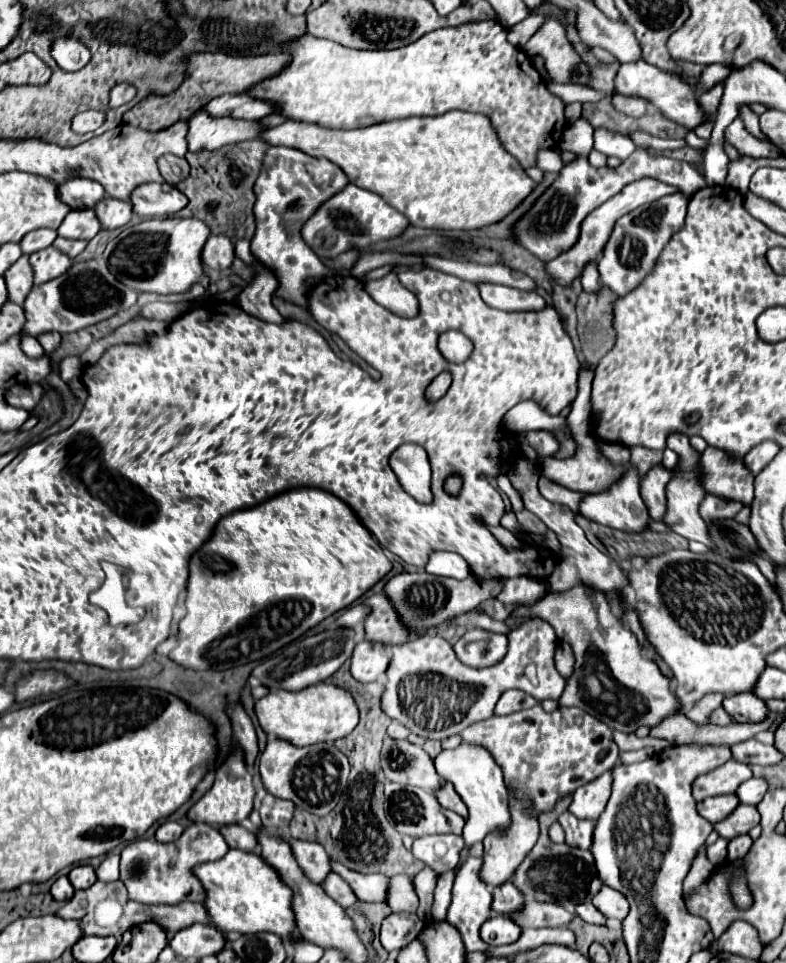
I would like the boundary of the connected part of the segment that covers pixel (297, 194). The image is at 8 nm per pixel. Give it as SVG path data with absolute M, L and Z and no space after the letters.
M270 147L264 169L254 185L256 193L256 233L252 237L252 255L260 265L270 269L279 282L276 295L308 310L306 281L326 279L330 269L300 237L300 225L324 203L348 185L344 171L324 157L312 157L292 147Z

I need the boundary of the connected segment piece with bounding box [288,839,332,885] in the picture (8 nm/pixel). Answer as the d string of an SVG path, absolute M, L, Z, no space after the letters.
M288 839L288 843L292 845L292 853L294 853L298 865L304 869L304 873L310 877L310 881L322 885L324 879L328 877L328 873L332 871L330 857L324 851L324 847L320 843L292 841L292 839Z

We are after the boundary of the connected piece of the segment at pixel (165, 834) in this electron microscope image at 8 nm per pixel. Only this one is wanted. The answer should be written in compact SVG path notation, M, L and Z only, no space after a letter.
M164 821L158 831L156 831L156 841L162 841L162 843L170 843L174 839L178 839L182 835L184 827L176 821Z

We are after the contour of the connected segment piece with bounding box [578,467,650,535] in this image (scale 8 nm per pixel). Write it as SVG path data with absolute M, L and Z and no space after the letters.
M628 467L626 475L616 485L612 485L612 489L608 493L602 493L602 495L596 495L596 497L594 495L584 495L582 501L580 501L578 513L584 515L586 519L594 521L594 523L600 523L600 525L624 531L624 533L632 533L632 535L644 533L648 529L650 517L648 517L648 509L646 509L646 505L644 505L644 501L640 497L636 469Z

